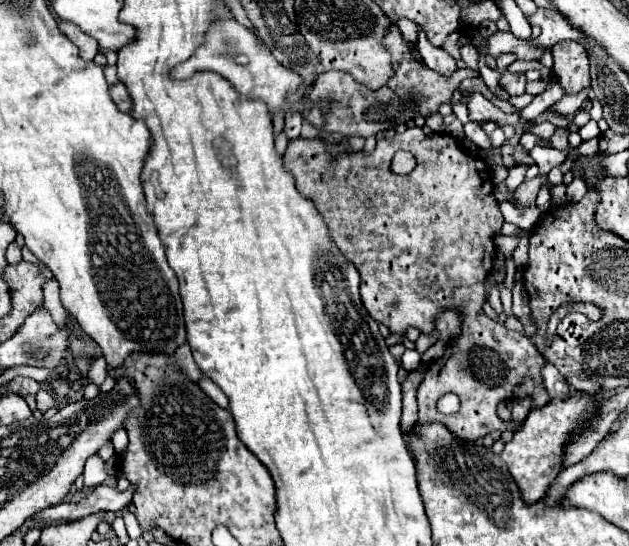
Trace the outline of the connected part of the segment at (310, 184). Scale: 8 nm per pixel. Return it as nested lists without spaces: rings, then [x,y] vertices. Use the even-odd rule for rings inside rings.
[[[414,126],[404,134],[396,134],[392,140],[380,140],[370,156],[362,156],[360,152],[348,156],[342,154],[340,146],[330,142],[322,142],[318,138],[296,138],[290,140],[286,148],[284,168],[294,176],[298,192],[310,198],[318,214],[322,214],[334,244],[350,262],[354,262],[356,270],[360,272],[362,303],[376,322],[382,322],[394,334],[404,334],[408,328],[418,328],[422,334],[430,336],[434,332],[436,316],[446,308],[456,310],[462,316],[460,334],[446,346],[444,356],[430,364],[420,384],[418,426],[440,422],[456,438],[474,442],[492,430],[518,430],[520,422],[502,420],[498,416],[498,402],[532,398],[532,408],[542,408],[550,402],[542,380],[542,368],[546,366],[546,360],[534,348],[532,340],[526,334],[510,330],[502,322],[488,318],[482,310],[486,302],[486,278],[488,272],[492,272],[496,254],[494,236],[500,232],[504,218],[492,194],[494,184],[490,178],[490,168],[480,156],[462,152],[458,142],[446,132],[426,136],[420,128]],[[398,150],[414,154],[416,168],[410,174],[400,176],[390,170],[392,156]],[[448,392],[460,398],[460,410],[452,416],[436,412],[436,400]]]

